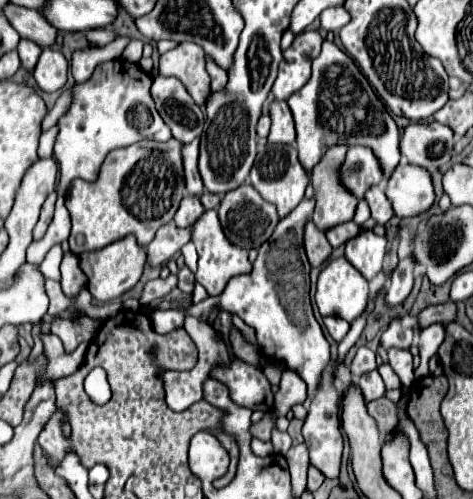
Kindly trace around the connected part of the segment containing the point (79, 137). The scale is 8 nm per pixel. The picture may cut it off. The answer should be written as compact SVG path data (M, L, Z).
M117 59L117 61L107 61L99 65L89 81L73 87L73 105L59 119L59 135L53 149L53 157L57 159L59 173L61 173L55 215L43 239L33 241L29 245L27 249L29 263L41 263L45 259L45 253L53 245L67 241L71 231L71 219L65 207L65 193L71 179L77 179L77 177L85 181L95 179L105 155L113 149L127 147L143 139L165 143L173 137L171 129L163 123L161 115L155 111L155 103L149 93L151 83L153 83L153 77L149 73L143 73L139 65Z

